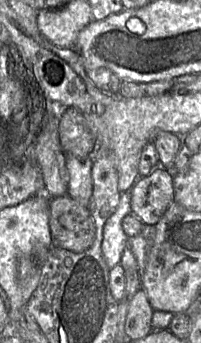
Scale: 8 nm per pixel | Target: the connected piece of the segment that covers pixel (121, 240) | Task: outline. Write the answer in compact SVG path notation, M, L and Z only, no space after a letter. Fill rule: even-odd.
M121 192L115 212L104 225L102 254L109 268L120 264L122 254L128 246L129 237L122 228L123 218L131 213L130 192Z

